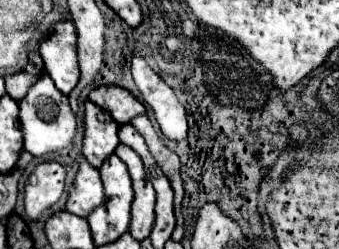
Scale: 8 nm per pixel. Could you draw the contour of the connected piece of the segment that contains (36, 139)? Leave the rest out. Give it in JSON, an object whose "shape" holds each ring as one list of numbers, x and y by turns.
{"shape":[[42,73,36,85,32,85,28,93,20,99,18,107,20,107,20,115,18,115,20,129,24,135,24,149,34,157,42,157,44,153,58,151,72,141,76,133,76,117,68,105,68,97,54,87,50,75]]}

